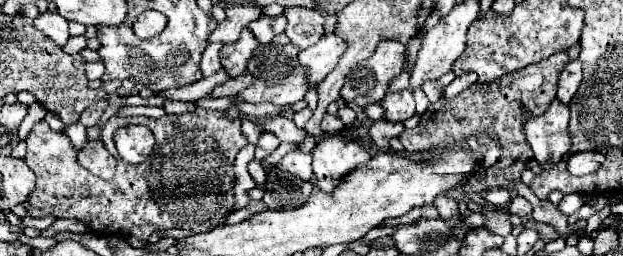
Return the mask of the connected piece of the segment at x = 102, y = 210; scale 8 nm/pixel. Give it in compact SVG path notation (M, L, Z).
M194 110L186 112L180 116L164 114L162 118L154 120L154 150L152 154L142 162L142 164L126 164L116 146L114 146L114 130L126 124L140 124L142 118L114 118L108 120L114 122L114 126L104 126L102 128L102 144L106 150L118 160L116 174L110 182L90 174L86 168L80 166L78 162L78 150L72 146L68 136L64 132L54 132L44 120L40 120L26 144L28 144L28 154L26 154L26 164L32 168L36 174L38 182L34 192L30 194L28 200L28 214L32 218L44 218L44 216L54 216L54 218L76 218L82 220L90 230L94 230L100 236L136 236L138 240L146 240L152 232L158 230L170 230L170 228L184 228L192 232L206 232L216 226L220 226L230 212L234 212L234 160L236 154L248 144L246 136L240 130L242 120L230 120L226 118L224 110Z

